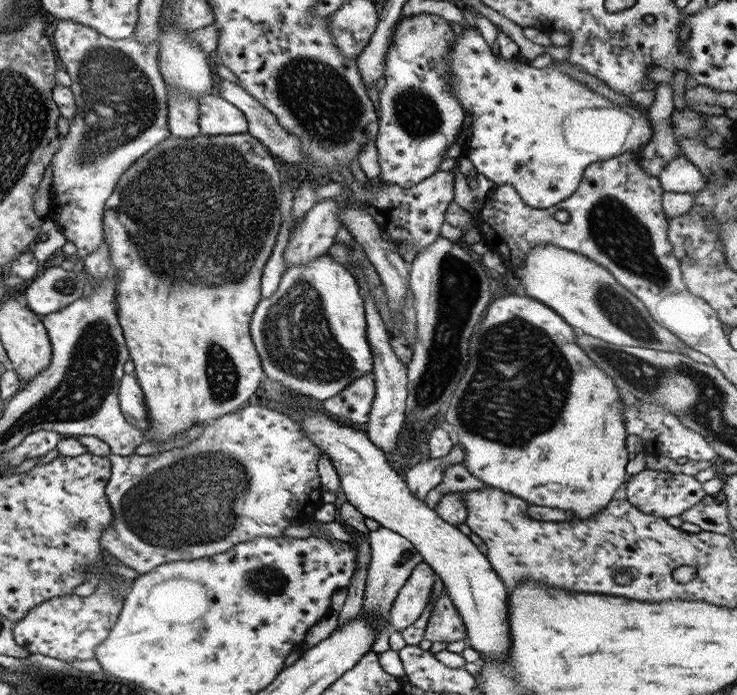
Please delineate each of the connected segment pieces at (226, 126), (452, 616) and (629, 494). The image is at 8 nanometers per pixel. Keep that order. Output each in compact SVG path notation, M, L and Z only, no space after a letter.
M217 94L199 98L198 127L201 135L220 136L247 132L243 113Z
M443 590L433 600L433 609L427 618L422 638L429 642L446 642L446 644L457 640L466 642L467 633L463 624L457 615L457 609L453 607L447 592Z
M643 469L635 475L628 476L625 487L625 500L641 510L643 514L657 516L667 519L669 516L679 516L687 507L697 504L701 497L705 497L705 492L694 477L683 474L671 474L669 472L659 472L655 469Z

